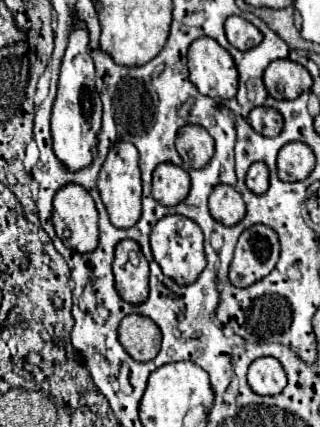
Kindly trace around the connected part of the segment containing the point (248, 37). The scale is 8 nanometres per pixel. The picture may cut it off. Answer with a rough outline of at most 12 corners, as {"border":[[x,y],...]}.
{"border":[[242,16],[226,20],[226,36],[238,50],[262,42],[262,32]]}

